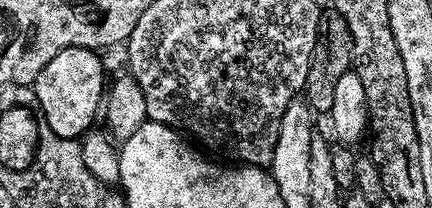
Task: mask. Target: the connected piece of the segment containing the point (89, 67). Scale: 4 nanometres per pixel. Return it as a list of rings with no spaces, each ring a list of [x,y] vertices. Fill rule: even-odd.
[[[67,48],[38,74],[34,82],[38,106],[42,106],[42,114],[46,122],[50,122],[50,130],[67,140],[83,137],[84,133],[93,127],[98,120],[98,113],[102,108],[102,101],[106,96],[106,80],[104,84],[104,64],[97,53],[90,48]]]

